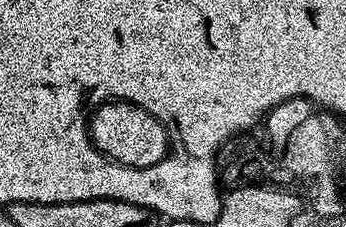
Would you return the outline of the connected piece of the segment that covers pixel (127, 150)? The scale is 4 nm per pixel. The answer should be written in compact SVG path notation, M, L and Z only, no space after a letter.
M111 100L97 105L88 117L89 139L93 147L98 148L122 168L146 168L155 166L171 151L169 131L161 125L159 118L152 116L137 104L125 100Z

